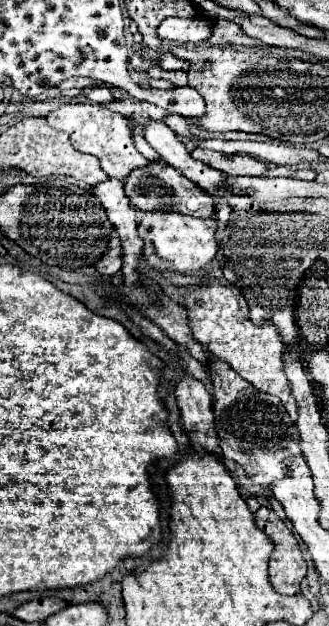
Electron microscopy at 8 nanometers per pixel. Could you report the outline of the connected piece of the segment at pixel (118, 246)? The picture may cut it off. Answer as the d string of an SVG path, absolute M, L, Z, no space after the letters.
M116 229L110 233L110 247L106 249L106 255L94 267L100 275L118 275L120 273L120 269L122 269L122 243L120 243Z

